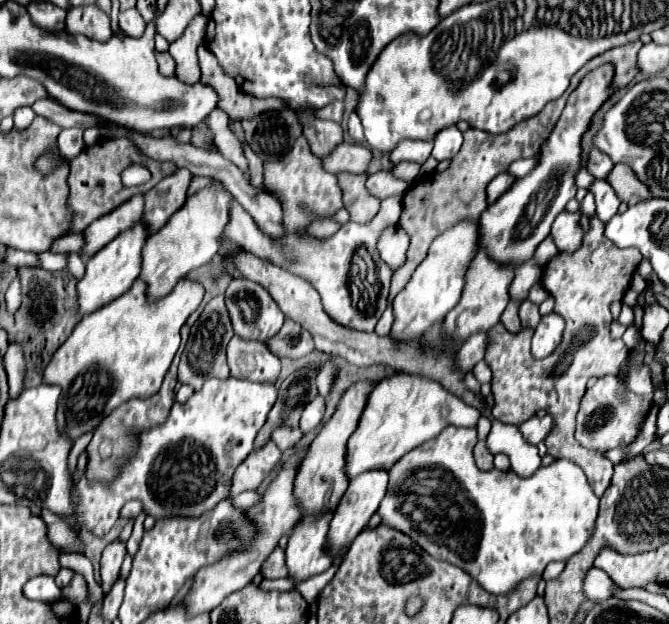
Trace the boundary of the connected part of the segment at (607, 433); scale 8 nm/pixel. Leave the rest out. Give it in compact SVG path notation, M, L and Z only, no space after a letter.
M604 377L590 387L582 399L580 411L578 411L578 425L576 425L576 441L588 449L596 451L608 451L614 447L624 447L634 441L638 435L638 427L652 407L650 397L640 397L634 393L622 393L618 387L616 377Z

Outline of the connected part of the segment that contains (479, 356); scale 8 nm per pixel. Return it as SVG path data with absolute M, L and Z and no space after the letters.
M478 331L474 335L470 335L458 349L458 367L462 371L472 371L472 367L484 359L488 347L488 333L486 331Z

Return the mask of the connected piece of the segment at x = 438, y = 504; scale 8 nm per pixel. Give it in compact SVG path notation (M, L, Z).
M450 425L438 437L406 453L388 471L388 493L378 513L384 525L404 531L434 559L464 569L492 595L506 595L528 575L542 575L550 561L566 561L584 547L592 533L600 499L594 495L584 471L568 459L556 459L526 479L514 471L480 471L472 457L476 441L476 429Z

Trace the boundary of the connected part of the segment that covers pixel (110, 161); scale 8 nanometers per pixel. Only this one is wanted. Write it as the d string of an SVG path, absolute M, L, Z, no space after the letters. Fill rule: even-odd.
M100 139L96 145L82 149L76 157L70 159L70 177L68 177L68 185L70 185L70 203L72 209L76 211L76 223L72 227L74 233L84 231L92 221L108 215L110 211L114 211L118 205L122 205L124 201L128 201L132 195L136 193L144 193L146 189L154 187L160 179L172 175L172 171L176 169L174 163L152 163L150 159L144 159L136 147L128 147L126 139ZM130 165L144 165L150 169L152 179L142 185L142 187L124 187L120 173L130 167Z

